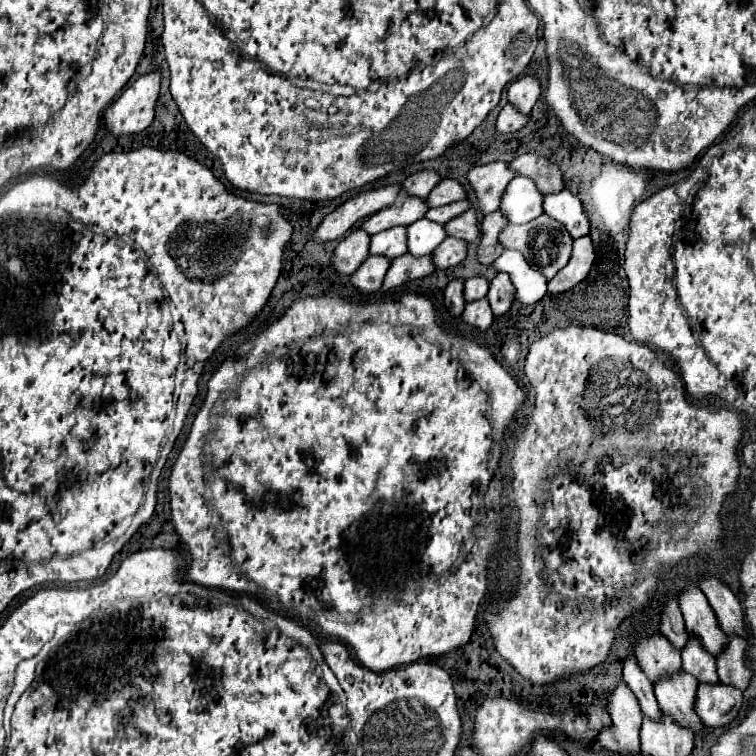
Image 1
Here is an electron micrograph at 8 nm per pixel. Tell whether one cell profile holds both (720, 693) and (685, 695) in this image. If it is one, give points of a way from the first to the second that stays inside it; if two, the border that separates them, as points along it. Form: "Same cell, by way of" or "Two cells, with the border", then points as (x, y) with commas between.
Two cells, with the border (700, 683), (698, 687), (696, 687), (695, 712), (698, 714), (698, 717), (703, 721), (703, 724), (706, 727)

